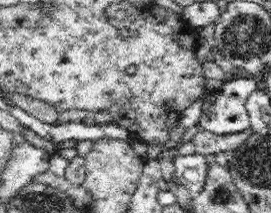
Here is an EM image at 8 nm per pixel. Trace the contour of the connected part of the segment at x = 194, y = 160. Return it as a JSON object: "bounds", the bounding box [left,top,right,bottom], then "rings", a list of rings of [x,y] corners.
{"bounds":[173,155,207,195],"rings":[[[177,155],[173,162],[176,179],[192,195],[201,193],[206,184],[207,162],[201,155]]]}

